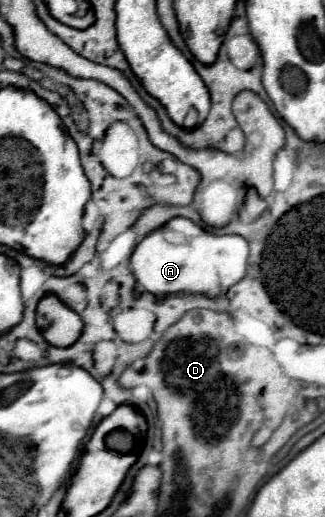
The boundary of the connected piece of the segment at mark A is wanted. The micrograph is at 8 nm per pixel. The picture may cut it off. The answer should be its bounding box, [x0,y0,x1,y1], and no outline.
[131,217,249,297]

